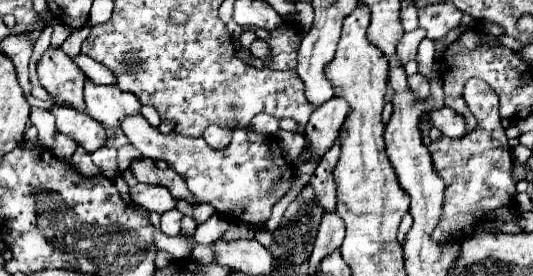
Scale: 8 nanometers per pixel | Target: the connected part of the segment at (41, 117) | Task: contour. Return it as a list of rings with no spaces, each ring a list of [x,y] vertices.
[[[31,106],[30,120],[38,130],[38,144],[41,147],[51,149],[57,132],[53,114],[48,110]]]

